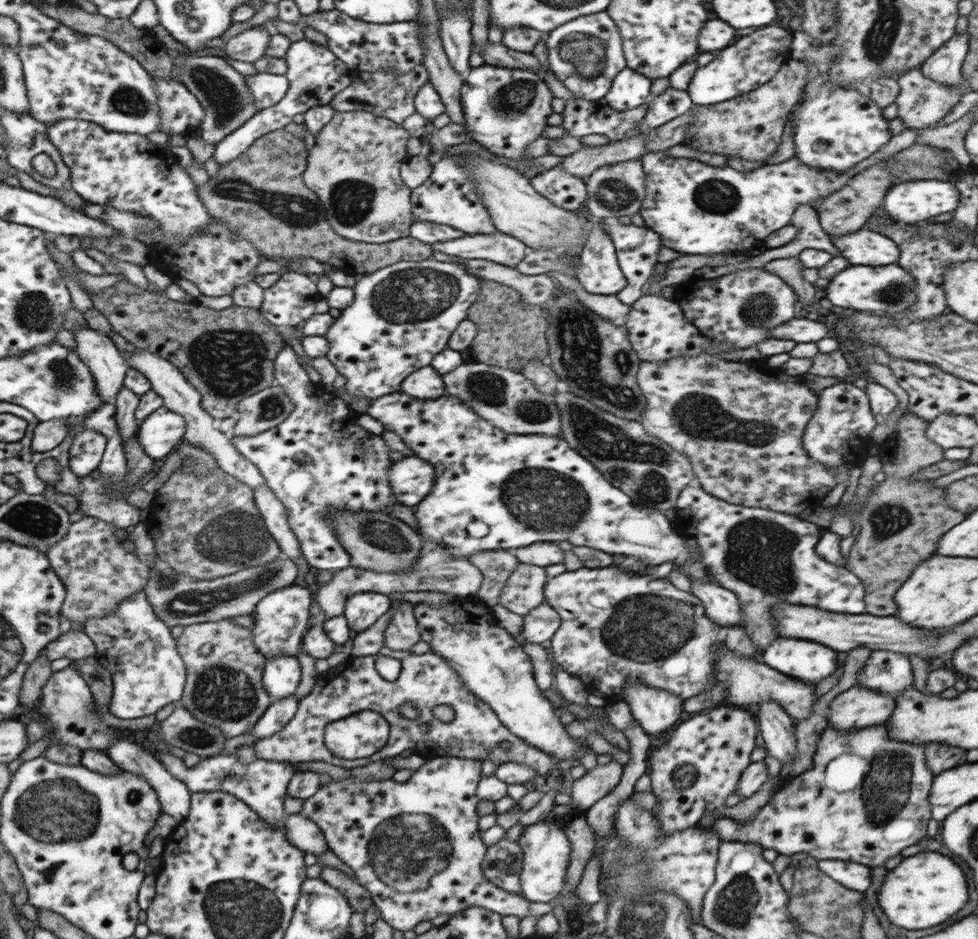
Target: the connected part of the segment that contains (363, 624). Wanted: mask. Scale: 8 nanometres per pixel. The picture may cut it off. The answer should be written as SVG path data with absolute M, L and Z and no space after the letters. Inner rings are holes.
M359 592L346 599L343 616L348 626L357 634L366 630L370 625L388 612L392 601L388 595L377 592Z

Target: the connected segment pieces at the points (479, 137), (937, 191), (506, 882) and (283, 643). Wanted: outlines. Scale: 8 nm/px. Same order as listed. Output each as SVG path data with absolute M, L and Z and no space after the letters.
M486 63L477 66L464 77L461 88L466 136L474 143L486 148L490 154L510 158L510 160L529 162L532 158L525 154L525 148L536 138L542 138L544 130L549 125L545 120L547 116L554 113L551 107L554 98L552 95L543 78L533 70L497 67Z
M916 180L902 182L890 187L886 193L883 205L886 212L895 221L914 224L914 222L922 222L922 220L940 216L944 212L953 212L953 210L958 208L960 199L961 196L955 182L950 180Z
M505 837L494 847L488 847L481 869L488 882L505 892L522 897L520 872L523 869L523 853L515 842Z
M292 584L279 588L262 597L256 608L250 614L253 626L250 626L250 635L254 637L255 647L265 658L278 655L298 656L301 652L301 640L310 627L313 618L310 617L310 608L314 603L314 592L308 586Z

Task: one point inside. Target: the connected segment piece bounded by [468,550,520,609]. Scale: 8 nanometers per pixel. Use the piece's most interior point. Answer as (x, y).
(496, 566)

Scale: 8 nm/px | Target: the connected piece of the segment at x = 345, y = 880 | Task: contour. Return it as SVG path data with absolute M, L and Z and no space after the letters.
M322 865L320 879L328 885L336 888L346 899L353 909L353 912L363 912L372 906L369 893L357 882L356 879L344 874L336 868Z

